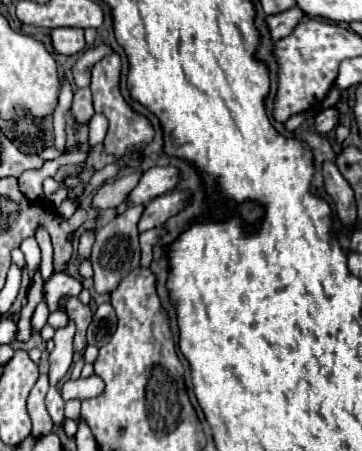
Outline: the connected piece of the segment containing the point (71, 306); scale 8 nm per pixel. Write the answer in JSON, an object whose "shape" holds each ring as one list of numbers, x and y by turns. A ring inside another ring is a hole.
{"shape":[[61,297,59,303,61,303,59,307,69,315,69,319,77,327,77,333,75,333,75,351,79,353,87,345,85,333,87,333,87,327,91,323,91,309,89,309,89,305,83,305,77,297]]}

